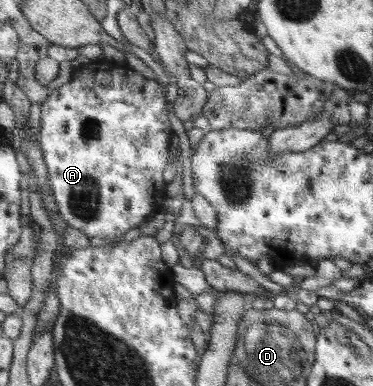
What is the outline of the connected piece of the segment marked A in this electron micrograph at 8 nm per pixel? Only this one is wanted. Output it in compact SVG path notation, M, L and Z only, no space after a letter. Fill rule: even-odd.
M90 62L75 69L71 81L64 84L60 89L54 90L50 99L41 107L41 111L43 115L40 142L42 143L42 149L44 149L48 171L50 171L49 181L56 201L58 201L60 213L70 223L70 226L84 231L91 238L110 240L121 237L124 233L144 225L148 221L148 217L152 217L154 213L165 211L168 185L164 181L164 169L170 163L170 156L172 155L170 141L172 141L172 135L175 135L174 129L172 129L172 121L170 121L170 111L168 111L168 89L166 86L164 87L156 79L148 79L142 73L136 73L136 71L128 69L128 67L94 69L94 63Z

